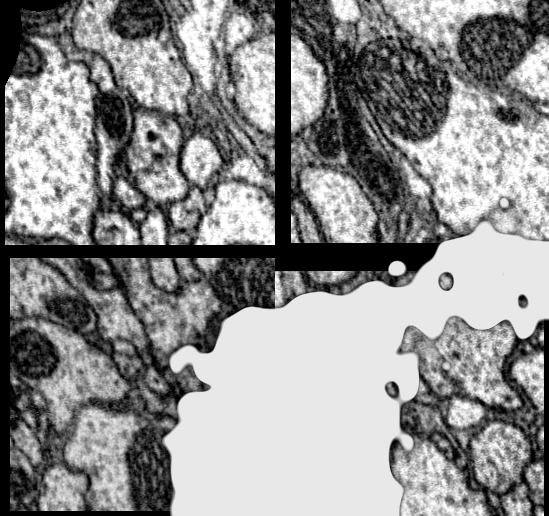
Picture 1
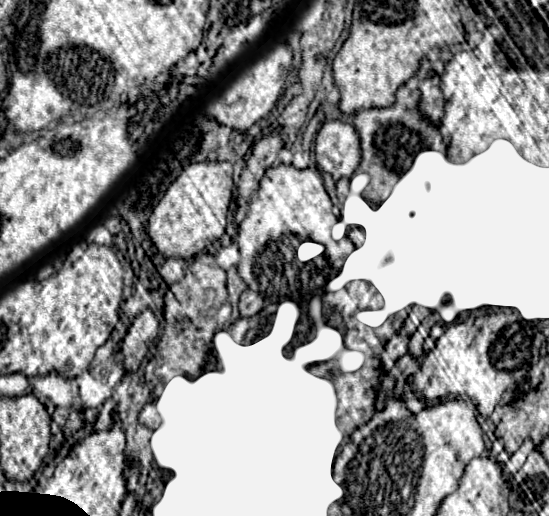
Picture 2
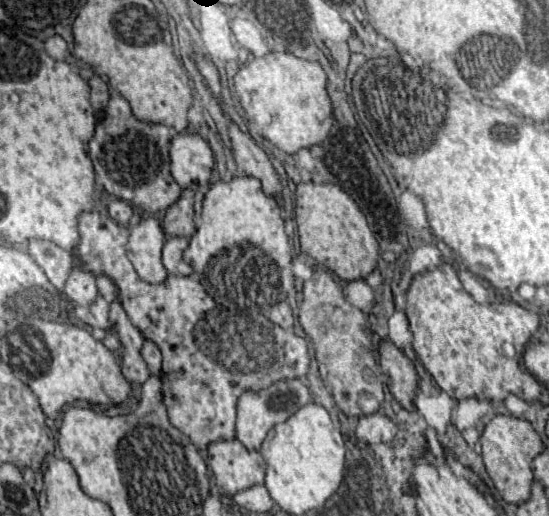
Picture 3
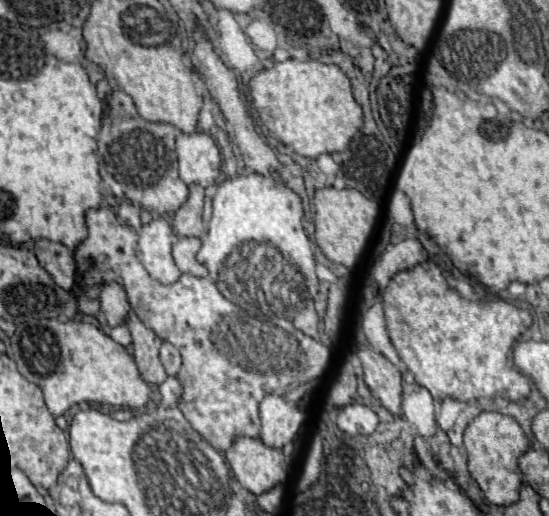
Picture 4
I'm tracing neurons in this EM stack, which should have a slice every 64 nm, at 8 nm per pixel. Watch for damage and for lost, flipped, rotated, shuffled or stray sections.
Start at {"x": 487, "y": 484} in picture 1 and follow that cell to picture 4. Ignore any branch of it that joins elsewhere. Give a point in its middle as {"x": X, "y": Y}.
{"x": 494, "y": 440}

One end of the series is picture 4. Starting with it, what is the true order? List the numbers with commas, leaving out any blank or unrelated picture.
4, 3, 2, 1

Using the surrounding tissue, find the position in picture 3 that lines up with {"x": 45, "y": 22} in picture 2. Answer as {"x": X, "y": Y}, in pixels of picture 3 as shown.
{"x": 515, "y": 11}

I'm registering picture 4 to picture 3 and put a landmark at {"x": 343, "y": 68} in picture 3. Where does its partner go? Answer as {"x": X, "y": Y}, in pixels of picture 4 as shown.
{"x": 363, "y": 74}

